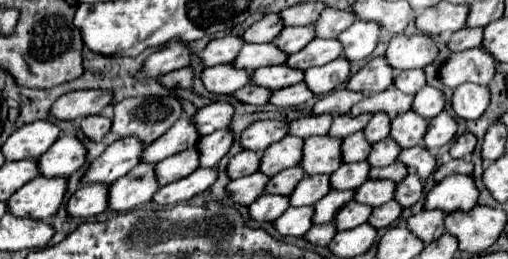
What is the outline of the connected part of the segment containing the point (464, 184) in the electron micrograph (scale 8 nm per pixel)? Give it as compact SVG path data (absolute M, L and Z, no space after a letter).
M448 176L438 182L424 198L426 210L442 210L442 212L456 212L452 208L460 208L460 212L468 212L478 202L478 190L472 176Z

